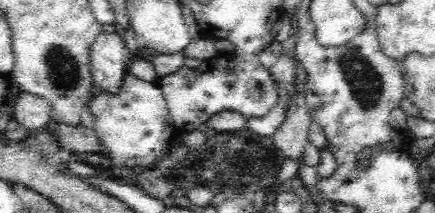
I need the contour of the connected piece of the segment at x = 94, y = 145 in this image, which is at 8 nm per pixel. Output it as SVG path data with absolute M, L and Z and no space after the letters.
M48 122L42 130L52 130L54 134L58 134L58 142L60 142L62 150L64 148L68 150L68 154L92 152L92 154L106 156L94 128L84 128L82 124L80 126L66 126L66 124L58 124L58 122Z

